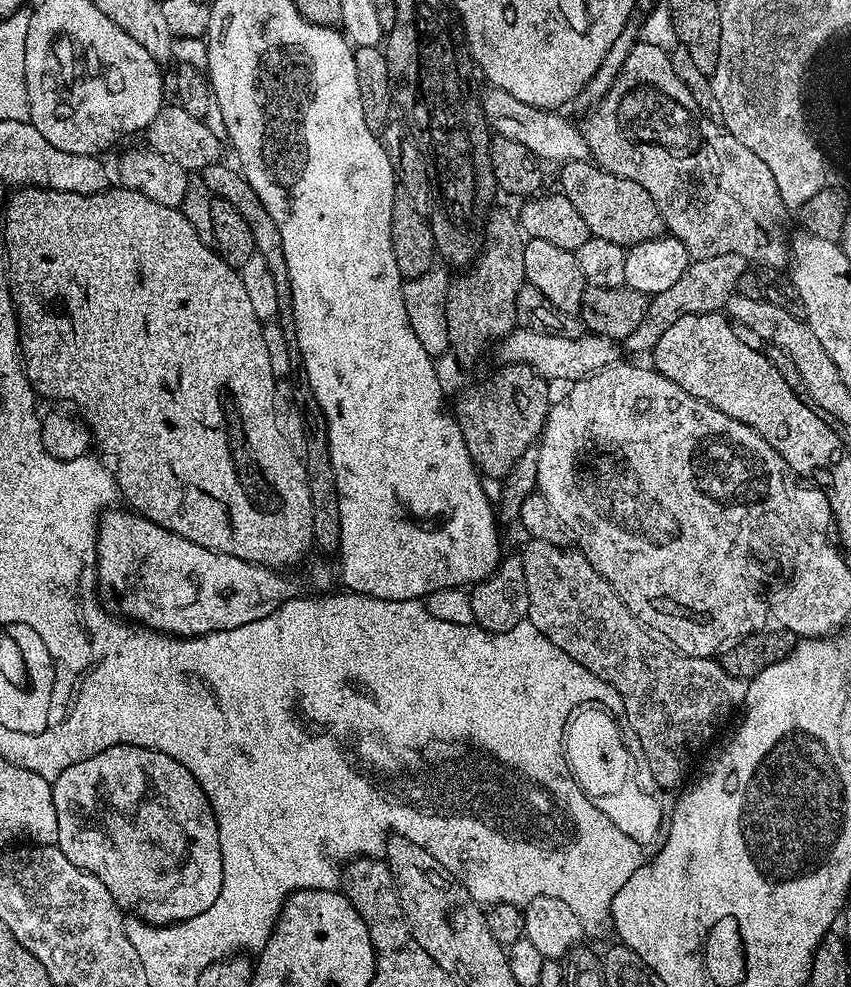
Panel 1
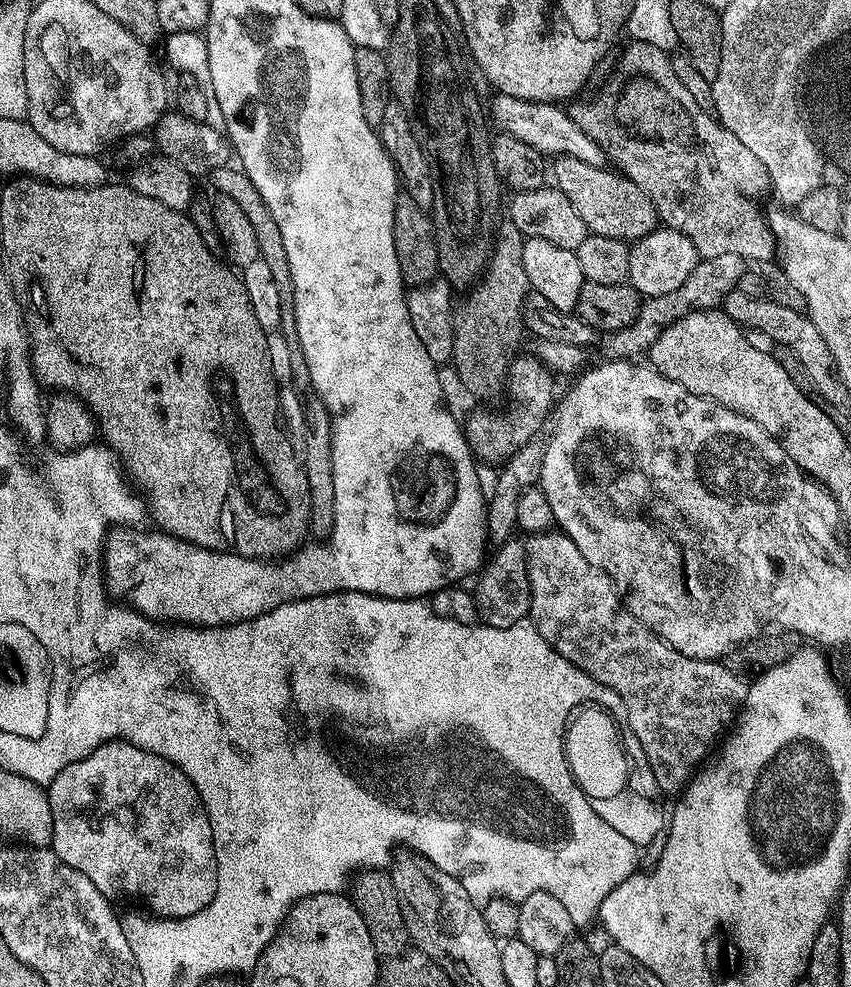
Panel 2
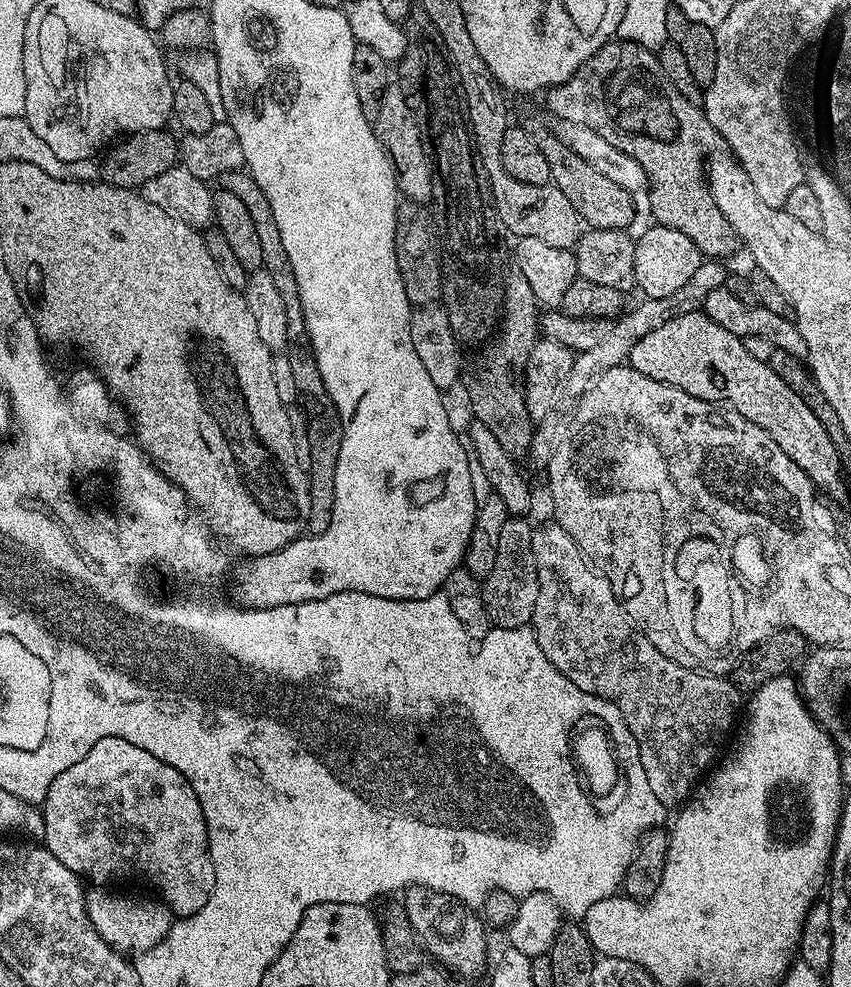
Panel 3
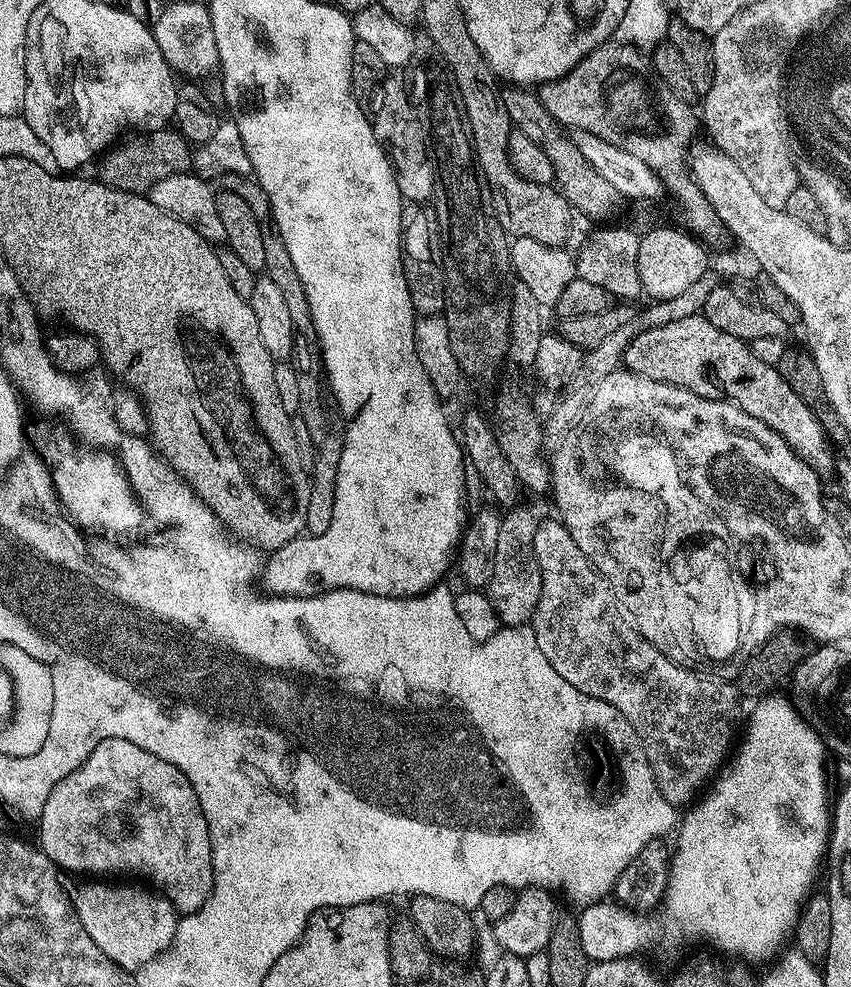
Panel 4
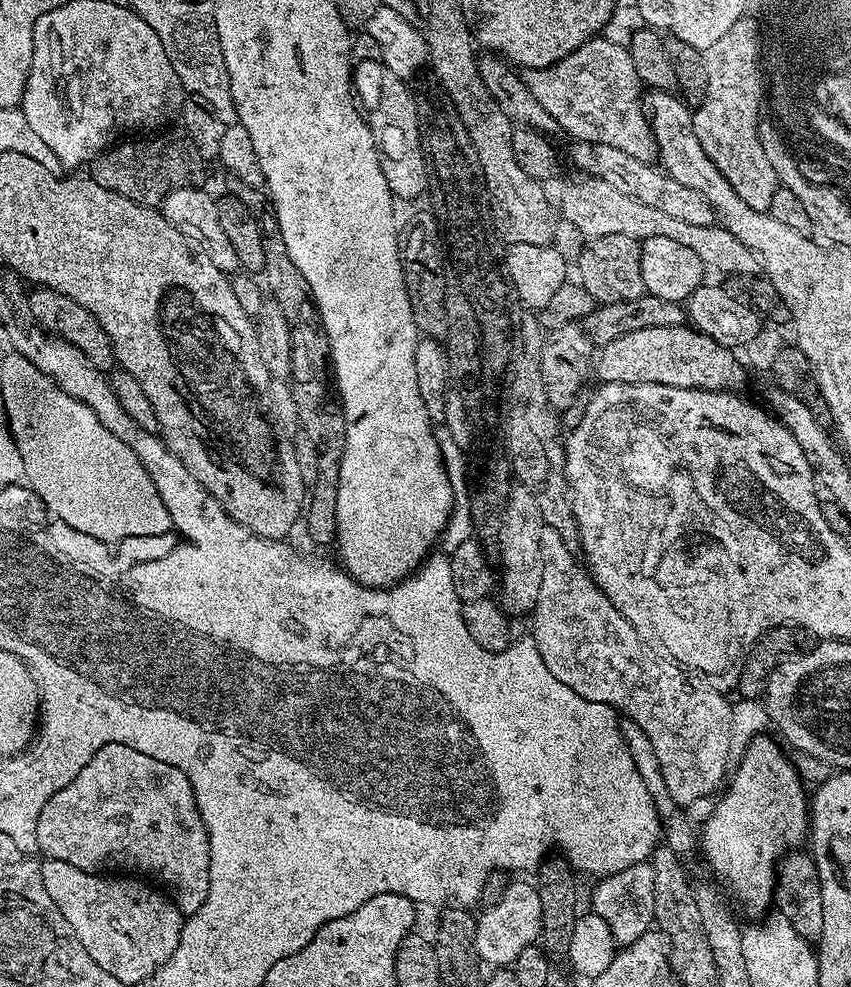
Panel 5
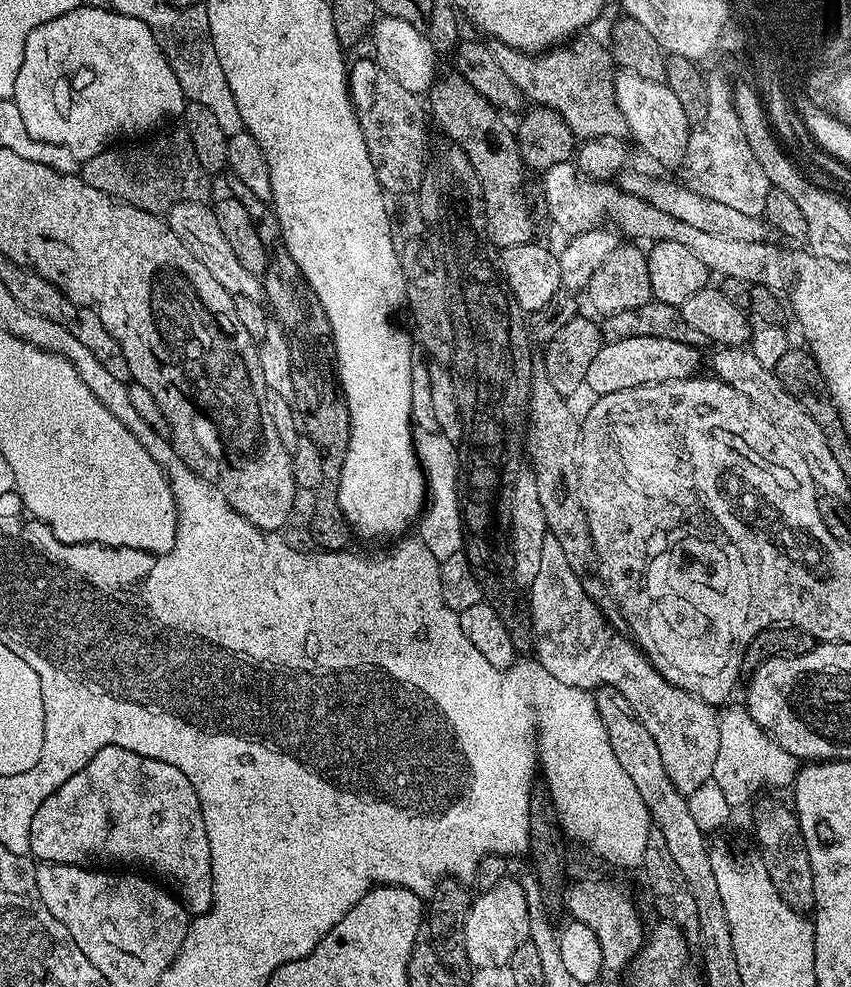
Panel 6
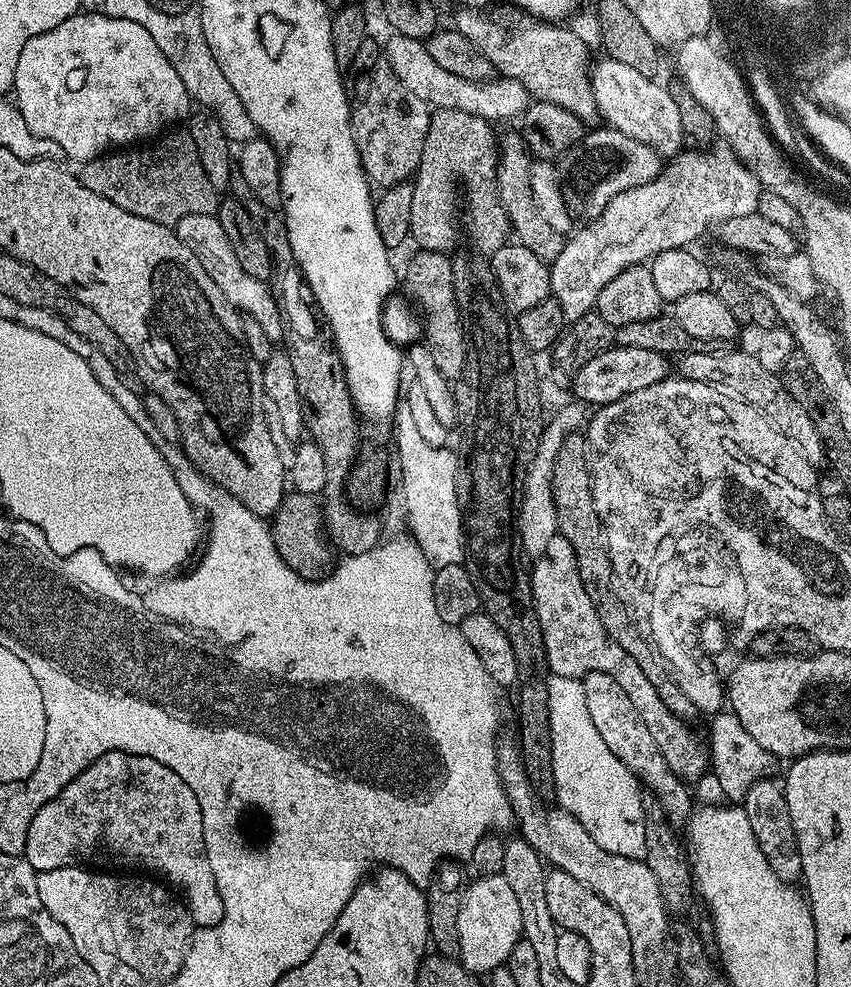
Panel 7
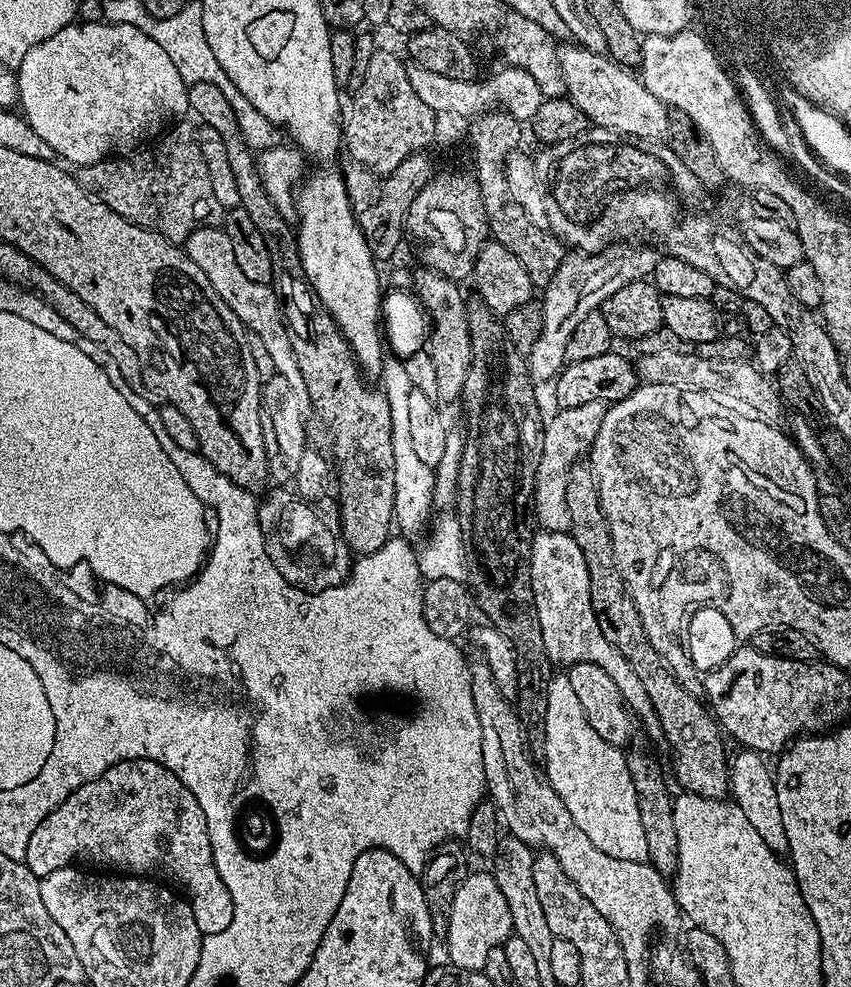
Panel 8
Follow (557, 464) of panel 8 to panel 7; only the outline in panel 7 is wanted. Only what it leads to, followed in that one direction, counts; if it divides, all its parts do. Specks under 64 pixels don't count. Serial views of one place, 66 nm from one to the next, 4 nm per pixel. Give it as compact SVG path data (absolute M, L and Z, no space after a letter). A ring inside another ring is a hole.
M580 402L571 403L564 404L556 413L551 413L550 419L553 425L540 436L538 450L526 470L526 482L522 486L522 502L515 528L520 537L520 545L524 548L524 555L528 558L541 555L560 530L558 510L552 493L552 468L556 465L556 459L559 458L560 450L564 447L564 441L569 435L568 428L583 429L586 424L585 405Z

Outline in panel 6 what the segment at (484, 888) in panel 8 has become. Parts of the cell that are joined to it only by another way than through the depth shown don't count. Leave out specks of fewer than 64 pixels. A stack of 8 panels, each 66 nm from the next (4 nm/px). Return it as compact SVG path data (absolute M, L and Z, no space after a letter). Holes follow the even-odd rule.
M506 878L498 882L498 886L479 893L471 901L468 917L464 923L469 965L473 969L484 968L487 964L507 965L510 954L514 954L514 950L518 950L518 946L522 946L522 942L528 939L529 930L528 903L519 879Z

